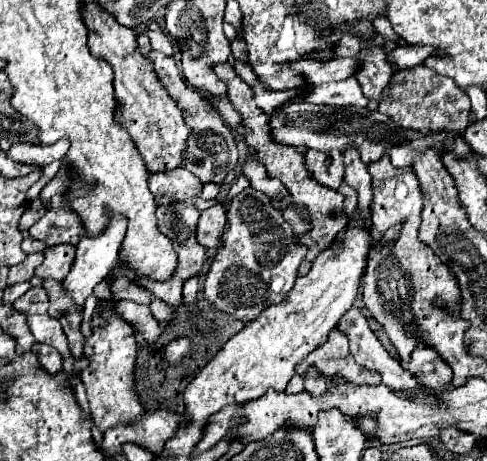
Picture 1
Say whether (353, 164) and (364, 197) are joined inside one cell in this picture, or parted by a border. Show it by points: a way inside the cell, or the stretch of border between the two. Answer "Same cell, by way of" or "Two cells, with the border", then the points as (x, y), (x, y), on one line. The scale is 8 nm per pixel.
Same cell, by way of (364, 180)

